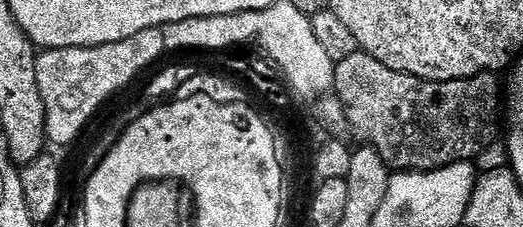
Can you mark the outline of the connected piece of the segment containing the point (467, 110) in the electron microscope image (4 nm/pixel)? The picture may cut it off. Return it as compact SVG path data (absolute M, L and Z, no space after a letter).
M358 50L351 54L349 58L344 58L335 64L333 69L333 87L338 100L340 100L343 110L347 114L347 122L349 123L349 131L355 137L358 136L362 145L369 145L376 149L382 156L383 162L390 170L398 172L429 172L437 168L447 167L449 164L459 163L461 161L476 161L477 155L483 150L487 150L487 146L491 146L497 139L497 123L503 120L503 84L497 81L498 77L491 72L481 72L478 76L472 76L466 80L448 80L440 84L434 80L424 80L423 78L415 78L411 74L403 74L391 70L391 66L383 66L383 62L379 62L375 58L371 58L365 52Z

